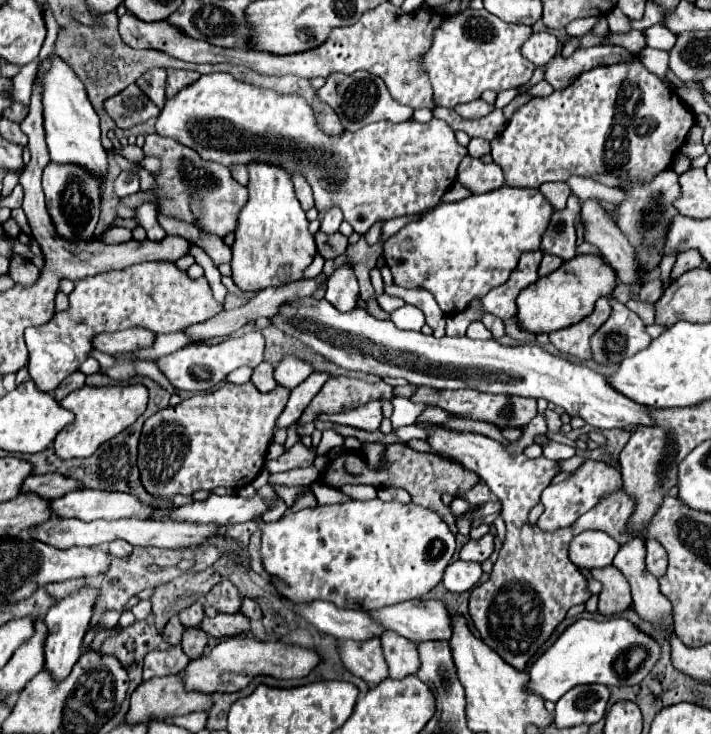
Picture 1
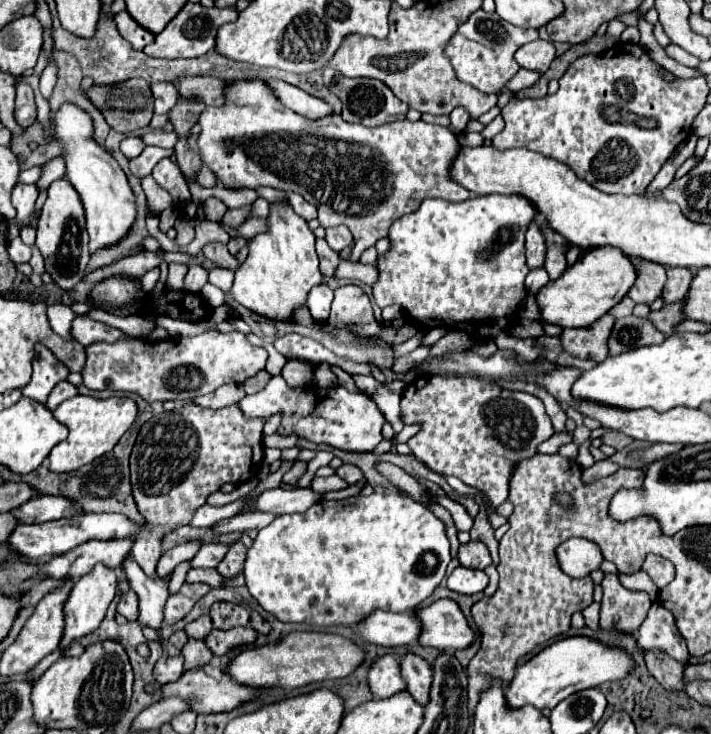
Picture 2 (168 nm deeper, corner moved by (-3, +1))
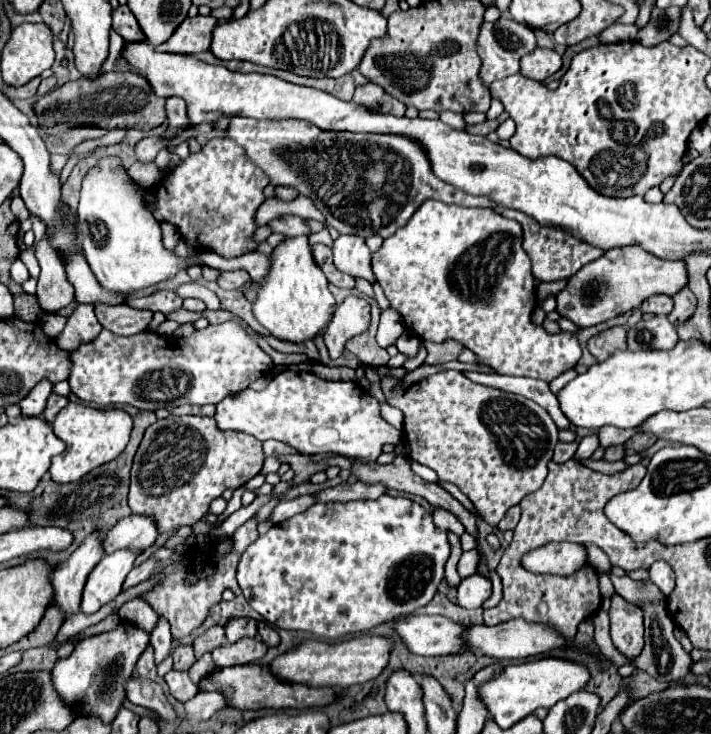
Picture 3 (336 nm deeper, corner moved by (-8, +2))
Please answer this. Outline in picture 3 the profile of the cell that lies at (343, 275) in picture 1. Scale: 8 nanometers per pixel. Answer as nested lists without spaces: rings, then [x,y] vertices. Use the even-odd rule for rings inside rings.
[[[349,296],[337,306],[333,320],[325,330],[325,346],[329,358],[335,360],[345,352],[345,342],[355,334],[365,332],[369,326],[369,302],[359,296]]]

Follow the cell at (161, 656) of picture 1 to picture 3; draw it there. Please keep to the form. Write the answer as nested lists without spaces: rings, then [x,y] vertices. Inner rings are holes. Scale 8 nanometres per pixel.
[[[171,670],[171,672],[165,676],[165,682],[167,682],[167,686],[169,686],[171,696],[173,696],[177,702],[181,702],[181,704],[187,702],[187,700],[191,700],[191,698],[199,692],[199,688],[191,682],[191,678],[189,678],[187,672]]]

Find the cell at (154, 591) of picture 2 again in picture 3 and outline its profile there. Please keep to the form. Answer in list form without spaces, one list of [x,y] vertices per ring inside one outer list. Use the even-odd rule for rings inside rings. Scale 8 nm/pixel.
[[[159,618],[157,622],[157,628],[151,632],[151,646],[155,648],[155,664],[163,662],[169,654],[171,654],[171,630],[169,630],[169,624],[167,620]]]

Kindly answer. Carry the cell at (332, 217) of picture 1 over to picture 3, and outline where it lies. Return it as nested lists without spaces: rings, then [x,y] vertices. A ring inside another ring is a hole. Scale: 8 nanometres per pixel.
[[[339,236],[333,244],[333,258],[335,266],[353,276],[363,278],[367,282],[375,282],[373,270],[371,270],[371,252],[365,244],[365,238],[361,236]]]

